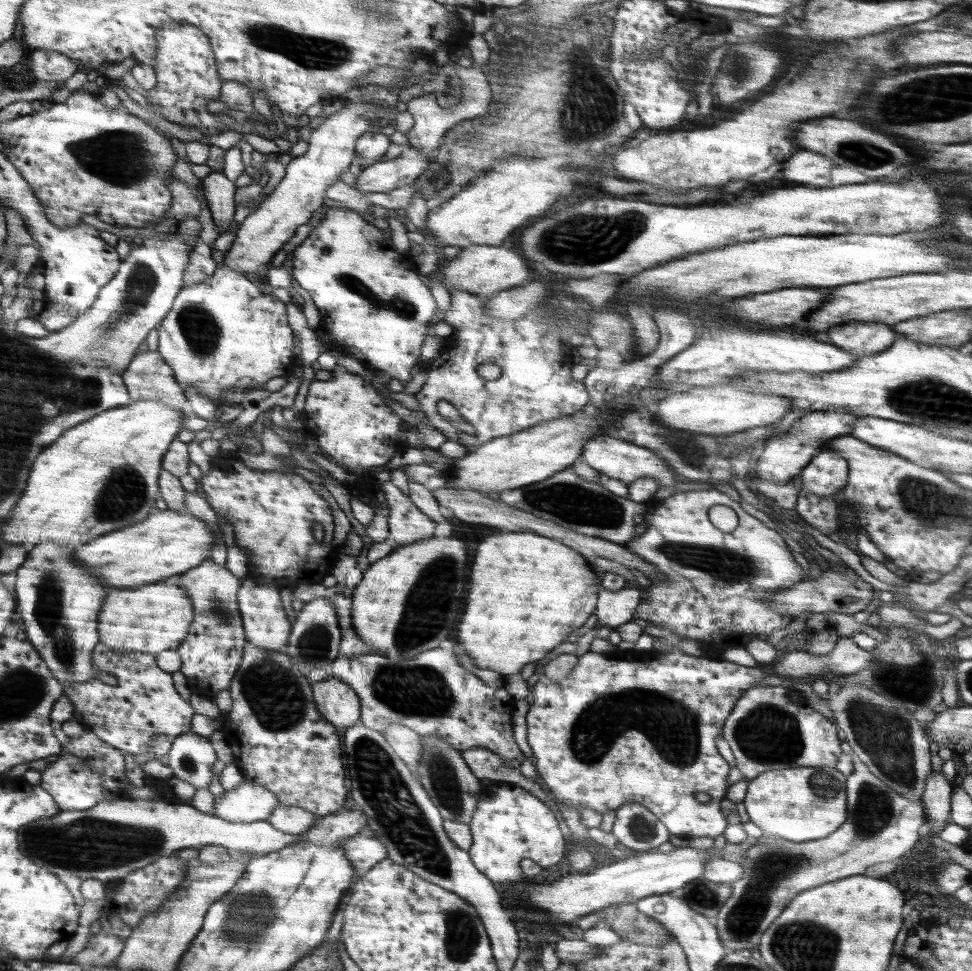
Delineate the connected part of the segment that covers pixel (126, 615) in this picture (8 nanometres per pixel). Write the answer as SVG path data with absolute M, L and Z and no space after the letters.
M182 575L148 583L148 586L124 588L124 590L116 588L112 592L112 606L108 600L108 604L104 604L103 612L104 616L100 616L100 642L117 651L150 652L157 656L165 650L179 649L184 640L190 636L192 624L196 618L196 607L194 607L188 587L182 583Z

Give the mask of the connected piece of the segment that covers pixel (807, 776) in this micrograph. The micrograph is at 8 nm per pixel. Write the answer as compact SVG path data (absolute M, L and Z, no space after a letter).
M831 766L788 767L779 771L763 772L762 775L758 775L755 779L748 781L743 802L750 817L750 822L759 826L766 835L798 843L823 839L825 836L834 834L847 821L846 776L844 776L843 772Z

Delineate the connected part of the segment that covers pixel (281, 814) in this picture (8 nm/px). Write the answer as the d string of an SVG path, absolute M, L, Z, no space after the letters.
M278 804L272 810L267 822L274 826L276 830L299 835L306 829L310 829L317 818L318 816L303 810L303 808L287 807Z

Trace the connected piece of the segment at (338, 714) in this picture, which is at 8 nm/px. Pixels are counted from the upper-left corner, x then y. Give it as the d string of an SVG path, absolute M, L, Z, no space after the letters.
M330 674L324 681L312 684L317 708L325 720L335 725L336 732L344 733L359 721L360 697L344 680Z

